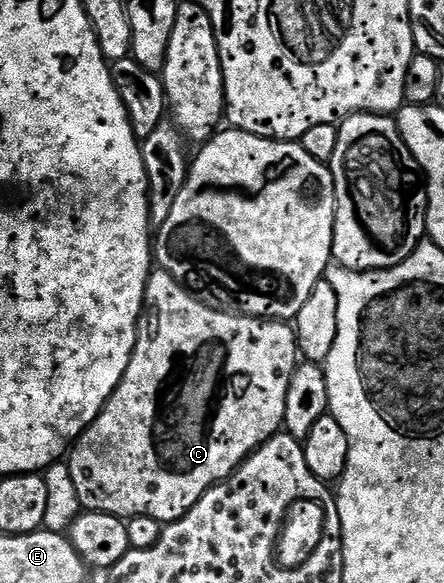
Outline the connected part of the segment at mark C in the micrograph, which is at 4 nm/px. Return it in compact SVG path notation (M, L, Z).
M152 271L148 275L144 310L140 313L140 328L136 331L136 345L134 354L130 358L130 366L126 366L126 374L122 374L122 382L118 382L114 394L108 399L96 421L89 428L84 429L80 439L73 443L66 460L70 478L74 482L74 490L78 490L81 509L118 516L125 522L131 520L133 516L149 516L163 525L172 524L178 518L185 516L196 505L198 498L206 494L206 490L210 490L227 476L234 474L251 452L262 447L271 436L275 436L283 429L286 390L290 390L290 378L294 374L297 363L296 330L291 323L282 320L258 320L255 316L242 316L219 308L211 308L210 305L203 304L198 297L193 296L169 272Z

